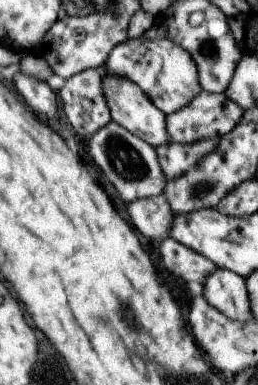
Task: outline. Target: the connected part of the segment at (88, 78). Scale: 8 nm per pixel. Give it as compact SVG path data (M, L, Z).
M101 68L84 69L64 81L56 97L75 133L89 137L110 122L110 113L101 91Z

